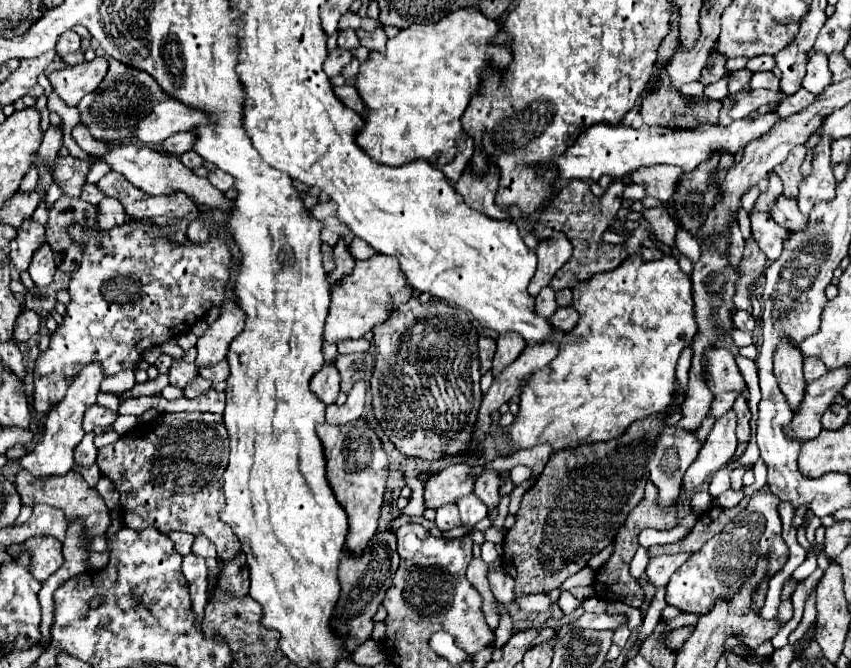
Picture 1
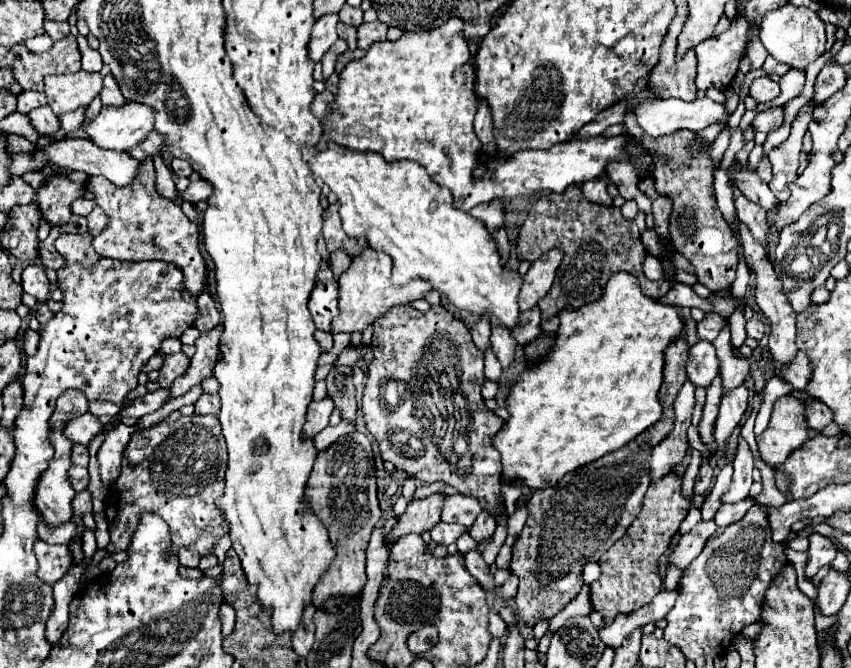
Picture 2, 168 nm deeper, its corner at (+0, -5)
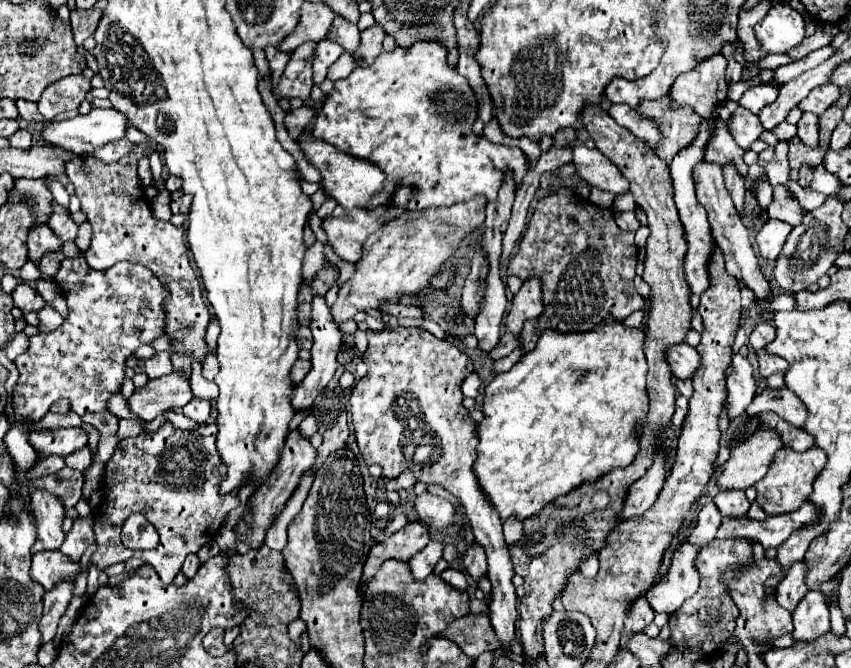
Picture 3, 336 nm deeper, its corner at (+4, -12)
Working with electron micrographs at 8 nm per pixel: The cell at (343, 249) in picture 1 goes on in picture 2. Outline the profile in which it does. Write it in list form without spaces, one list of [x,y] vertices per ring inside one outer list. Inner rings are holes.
[[[323,261],[317,275],[317,285],[309,297],[309,311],[317,329],[329,333],[333,317],[339,315],[337,299],[339,299],[339,283],[331,273],[329,261]]]

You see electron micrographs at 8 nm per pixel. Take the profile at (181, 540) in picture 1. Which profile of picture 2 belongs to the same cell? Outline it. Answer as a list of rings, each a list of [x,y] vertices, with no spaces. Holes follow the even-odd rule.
[[[181,549],[177,557],[179,557],[179,563],[181,563],[183,567],[197,567],[197,565],[199,565],[199,559],[201,559],[199,553],[189,551],[189,549]]]

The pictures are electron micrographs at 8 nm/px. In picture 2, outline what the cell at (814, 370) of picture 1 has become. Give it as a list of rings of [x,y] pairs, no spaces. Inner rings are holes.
[[[799,351],[789,365],[785,365],[785,367],[775,367],[773,371],[775,371],[775,375],[779,375],[779,377],[785,379],[787,383],[791,383],[795,389],[803,391],[803,389],[805,389],[805,383],[809,381],[809,371],[811,371],[811,367],[809,367],[807,355]]]

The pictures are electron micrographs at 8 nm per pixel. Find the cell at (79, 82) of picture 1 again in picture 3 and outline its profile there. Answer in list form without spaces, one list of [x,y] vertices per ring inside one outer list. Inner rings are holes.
[[[77,74],[73,78],[61,78],[61,82],[53,82],[53,86],[47,86],[43,90],[37,104],[45,120],[51,120],[61,112],[77,110],[89,90],[91,84],[83,74]]]

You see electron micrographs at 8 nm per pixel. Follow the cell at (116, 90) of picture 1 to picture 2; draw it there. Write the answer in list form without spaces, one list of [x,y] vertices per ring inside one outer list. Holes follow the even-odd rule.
[[[113,75],[103,77],[101,101],[103,101],[103,105],[105,105],[105,103],[109,103],[109,105],[121,105],[121,103],[127,103],[127,101],[125,101],[125,97],[121,95],[121,91],[119,91],[119,87],[117,87],[117,83],[115,83]]]

